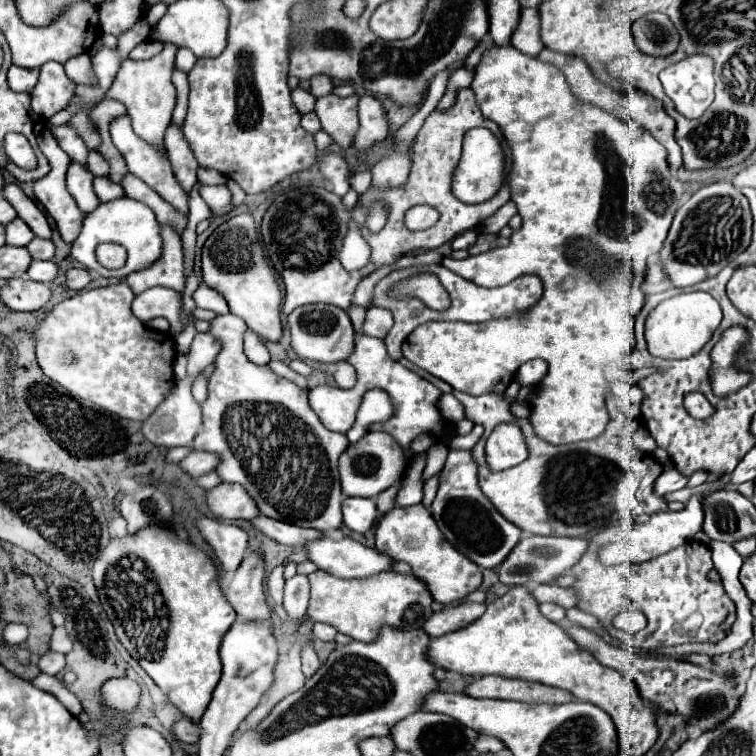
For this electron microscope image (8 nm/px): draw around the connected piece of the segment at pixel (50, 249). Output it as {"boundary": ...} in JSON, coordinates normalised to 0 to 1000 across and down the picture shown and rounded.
{"boundary":[[[46,312],[38,323],[36,323],[36,331],[38,336],[46,341],[46,344],[67,344],[70,336],[73,336],[73,325],[67,317],[60,317],[60,315],[52,315]]]}

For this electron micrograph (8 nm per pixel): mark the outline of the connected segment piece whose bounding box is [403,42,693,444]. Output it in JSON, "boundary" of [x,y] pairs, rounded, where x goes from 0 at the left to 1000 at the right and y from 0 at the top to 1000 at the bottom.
{"boundary":[[[642,56],[642,69],[628,93],[623,119],[628,122],[639,153],[663,169],[676,196],[679,217],[671,243],[692,294],[689,302],[676,310],[673,325],[652,328],[615,344],[591,339],[583,349],[642,381],[671,377],[689,362],[710,362],[718,370],[721,386],[705,407],[639,429],[562,426],[533,452],[533,471],[597,508],[602,516],[627,524],[668,519],[687,484],[705,474],[718,474],[726,481],[726,492],[716,505],[713,526],[702,534],[700,550],[708,574],[726,587],[784,582],[798,574],[806,558],[798,484],[840,460],[840,415],[853,397],[845,378],[851,373],[856,341],[874,331],[890,286],[917,257],[917,246],[914,241],[898,238],[885,222],[882,198],[877,198],[861,175],[843,164],[819,161],[819,156],[803,151],[803,146],[776,140],[776,135],[766,135],[766,130],[761,132],[761,124],[755,124],[737,87],[697,74],[676,58],[652,61],[649,56],[644,61]]]}

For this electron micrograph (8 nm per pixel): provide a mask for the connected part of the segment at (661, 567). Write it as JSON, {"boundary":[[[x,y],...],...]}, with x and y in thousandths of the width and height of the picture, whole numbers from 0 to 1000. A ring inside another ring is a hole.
{"boundary":[[[911,714],[903,722],[896,722],[893,728],[874,733],[866,741],[848,743],[848,746],[821,746],[821,749],[798,749],[795,746],[795,751],[798,751],[798,757],[792,759],[784,751],[784,743],[779,738],[769,738],[753,754],[758,762],[769,759],[769,765],[761,762],[761,772],[758,772],[758,780],[763,786],[763,804],[787,815],[808,841],[819,844],[829,854],[856,860],[856,857],[872,857],[872,854],[896,854],[896,852],[906,852],[906,849],[948,849],[962,841],[967,825],[972,823],[972,796],[962,788],[954,770],[935,765],[938,757],[943,754],[940,728],[938,728],[938,722],[933,722],[925,714]],[[824,807],[851,810],[856,815],[856,831],[843,839],[832,839],[832,836],[824,836],[824,833],[816,833],[813,828],[808,828],[811,817]]]}

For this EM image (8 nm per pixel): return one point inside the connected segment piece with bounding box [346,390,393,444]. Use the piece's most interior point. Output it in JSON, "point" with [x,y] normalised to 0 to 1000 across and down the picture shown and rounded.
{"point":[496,538]}

